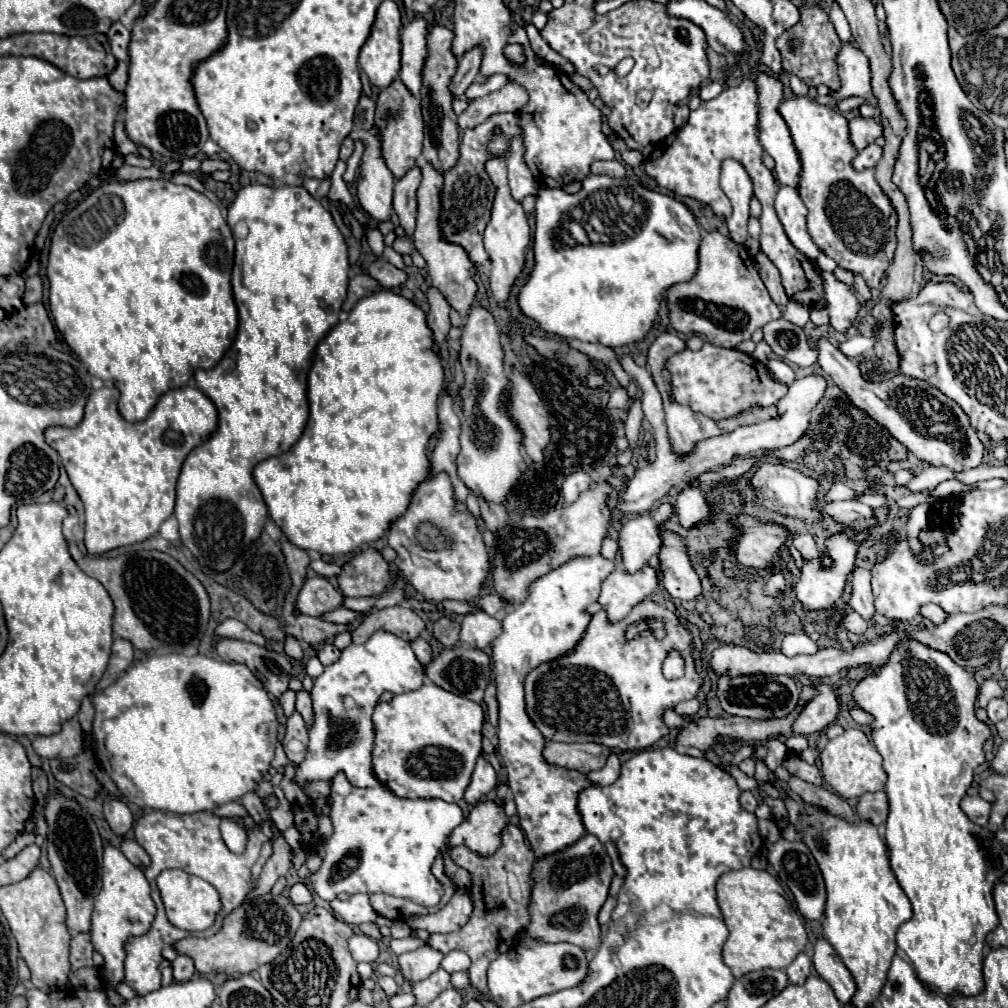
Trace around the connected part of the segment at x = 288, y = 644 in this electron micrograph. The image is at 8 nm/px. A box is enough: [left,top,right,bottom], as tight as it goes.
[284,636,302,660]

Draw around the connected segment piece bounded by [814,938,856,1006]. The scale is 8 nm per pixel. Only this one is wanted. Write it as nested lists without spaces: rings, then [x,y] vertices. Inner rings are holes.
[[[820,938],[814,946],[814,968],[832,986],[836,998],[842,1004],[852,1006],[856,982],[854,982],[850,970],[844,966],[840,956],[836,954],[836,950],[824,938]]]

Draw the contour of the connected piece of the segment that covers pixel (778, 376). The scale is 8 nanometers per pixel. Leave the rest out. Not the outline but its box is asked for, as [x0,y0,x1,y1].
[766,360,796,386]

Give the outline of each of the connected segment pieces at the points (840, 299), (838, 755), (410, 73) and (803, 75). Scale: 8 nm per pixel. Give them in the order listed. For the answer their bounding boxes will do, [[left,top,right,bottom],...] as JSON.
[[822,272,860,332],[820,728,886,798],[400,18,428,96],[776,6,842,94]]

